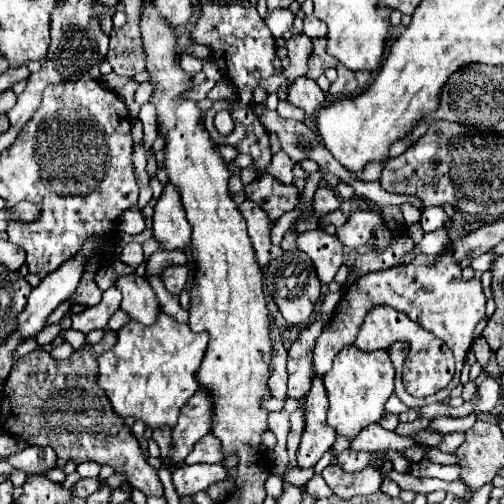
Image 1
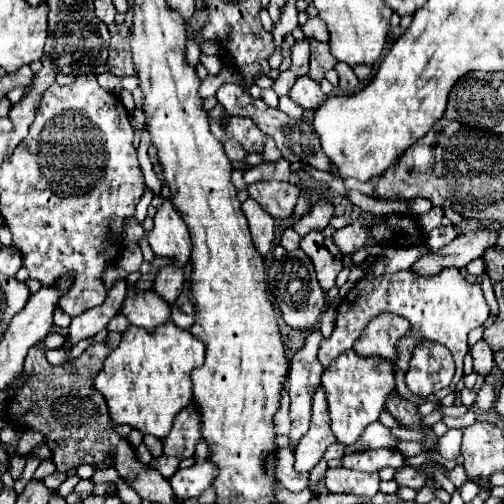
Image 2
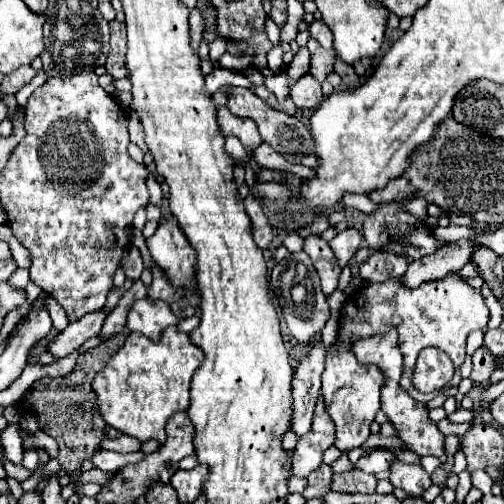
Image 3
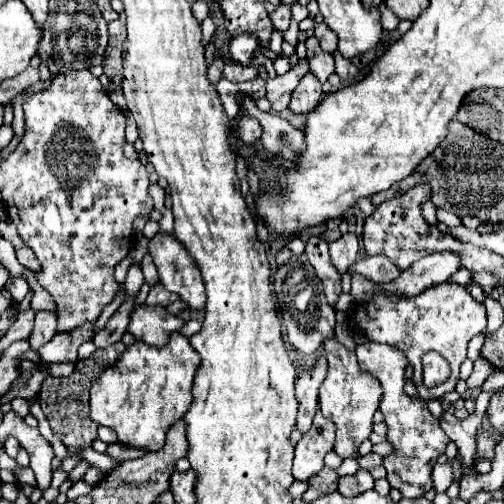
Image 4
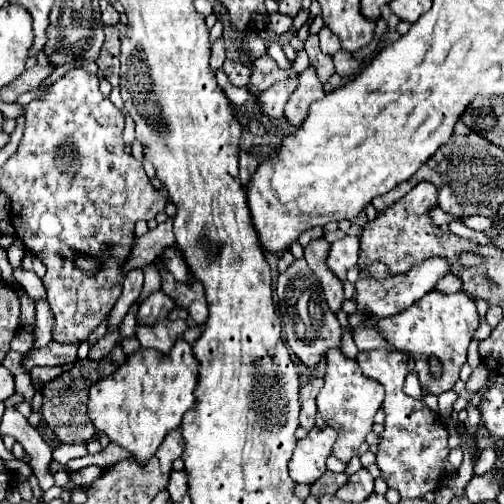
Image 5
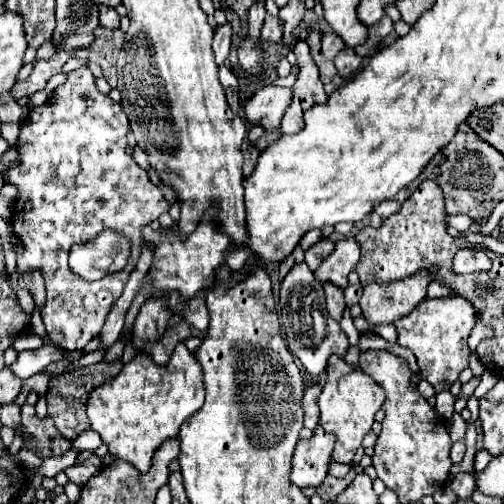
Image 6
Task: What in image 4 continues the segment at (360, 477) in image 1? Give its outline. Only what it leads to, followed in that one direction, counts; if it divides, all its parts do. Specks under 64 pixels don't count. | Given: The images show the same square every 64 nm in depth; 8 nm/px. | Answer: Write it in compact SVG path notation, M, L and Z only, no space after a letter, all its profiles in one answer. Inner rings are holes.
M358 470L356 474L352 476L344 476L340 478L338 482L338 492L346 498L352 498L352 496L358 496L362 492L368 492L374 488L374 478L370 476L368 470Z

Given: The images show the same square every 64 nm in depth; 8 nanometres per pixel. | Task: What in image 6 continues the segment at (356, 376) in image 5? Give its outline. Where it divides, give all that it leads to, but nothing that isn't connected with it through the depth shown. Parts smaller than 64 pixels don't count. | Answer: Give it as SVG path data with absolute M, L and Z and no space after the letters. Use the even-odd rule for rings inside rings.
M332 356L326 372L326 384L322 388L318 404L320 404L320 426L324 428L324 432L336 436L332 460L340 464L352 464L356 450L362 446L362 438L372 430L374 414L384 404L384 390L378 384L374 384L374 380L364 372L354 370L342 358Z

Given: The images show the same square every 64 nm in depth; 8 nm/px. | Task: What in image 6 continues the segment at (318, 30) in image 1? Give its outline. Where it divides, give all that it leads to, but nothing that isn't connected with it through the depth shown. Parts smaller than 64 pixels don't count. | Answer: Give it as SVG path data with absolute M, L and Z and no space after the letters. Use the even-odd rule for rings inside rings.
M324 34L322 36L322 54L328 60L334 60L340 50L344 50L344 40L338 34Z

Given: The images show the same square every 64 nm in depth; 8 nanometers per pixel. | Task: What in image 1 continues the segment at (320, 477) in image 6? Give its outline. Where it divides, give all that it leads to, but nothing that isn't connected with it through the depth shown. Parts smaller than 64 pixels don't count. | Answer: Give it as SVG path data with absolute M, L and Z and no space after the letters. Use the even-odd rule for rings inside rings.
M322 378L312 382L312 390L306 400L306 430L298 448L298 468L314 468L316 462L330 450L336 440L336 432L326 422L328 398Z

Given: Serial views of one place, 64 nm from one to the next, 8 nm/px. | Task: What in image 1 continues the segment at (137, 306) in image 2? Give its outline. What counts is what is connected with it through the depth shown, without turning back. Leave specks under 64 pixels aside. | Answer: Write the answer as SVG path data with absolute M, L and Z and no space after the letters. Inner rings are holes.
M132 272L132 274L126 274L126 276L118 278L116 286L124 294L122 310L132 320L136 320L136 322L140 322L144 326L150 326L150 324L156 322L162 308L160 308L160 302L156 298L152 286L144 278L140 278L140 276L136 276Z

